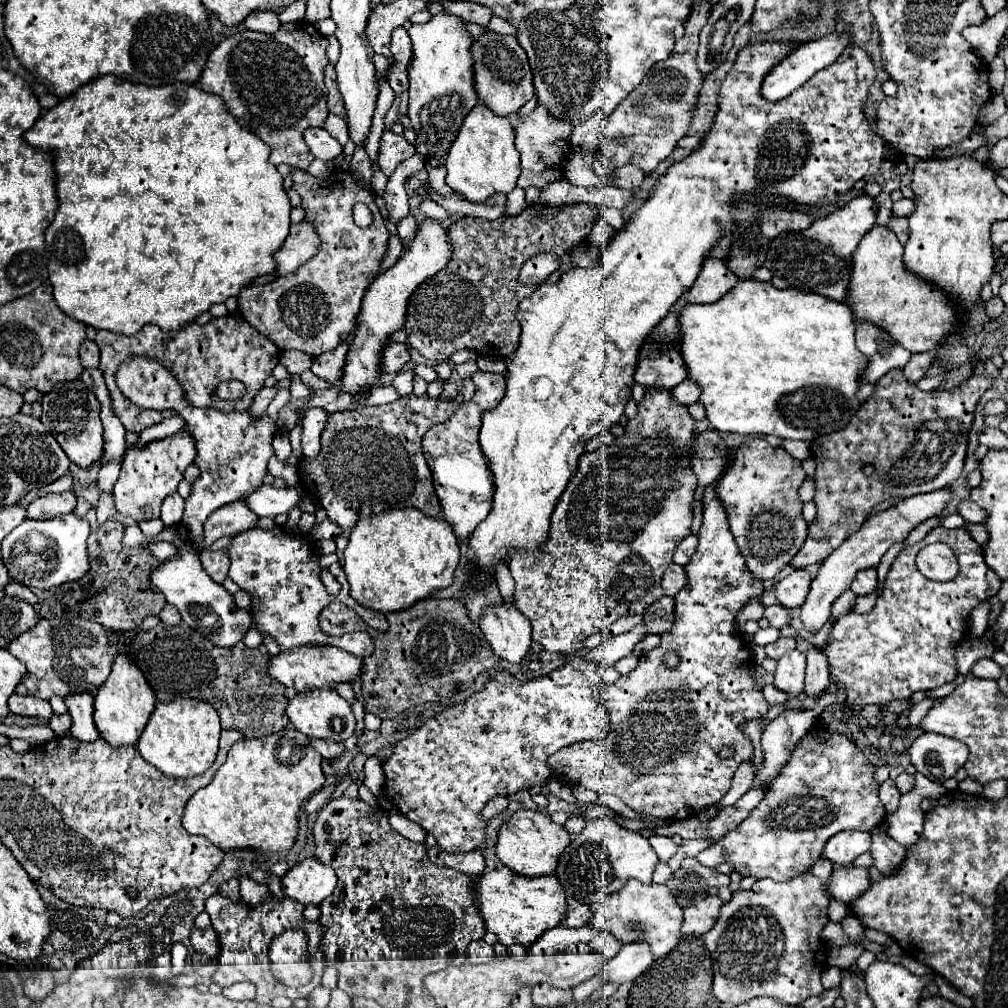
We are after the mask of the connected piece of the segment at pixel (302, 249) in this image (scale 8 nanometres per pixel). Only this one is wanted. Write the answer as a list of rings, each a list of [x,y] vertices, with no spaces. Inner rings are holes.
[[[299,222],[291,226],[291,232],[281,246],[281,250],[275,252],[277,260],[277,274],[289,274],[301,264],[305,264],[309,258],[313,258],[319,252],[321,238],[315,232],[315,226],[309,222]]]

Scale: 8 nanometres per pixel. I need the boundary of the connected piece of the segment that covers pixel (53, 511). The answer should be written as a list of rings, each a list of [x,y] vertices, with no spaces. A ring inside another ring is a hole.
[[[71,490],[61,492],[61,494],[45,494],[29,504],[27,518],[47,520],[47,518],[55,518],[59,514],[69,514],[75,510],[75,504],[77,504],[77,498]]]

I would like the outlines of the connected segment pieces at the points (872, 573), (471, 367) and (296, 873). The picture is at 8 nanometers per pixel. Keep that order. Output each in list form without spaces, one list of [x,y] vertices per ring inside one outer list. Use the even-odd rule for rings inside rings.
[[[865,568],[865,570],[861,570],[861,572],[855,574],[851,590],[857,596],[865,596],[865,594],[873,592],[875,586],[877,586],[877,570],[875,568]]]
[[[467,360],[463,364],[457,364],[455,370],[457,370],[457,374],[459,374],[461,380],[467,380],[467,378],[471,378],[477,372],[477,364],[475,364],[475,360]]]
[[[307,858],[295,864],[281,878],[283,894],[303,902],[305,906],[321,904],[327,896],[333,894],[335,886],[337,886],[335,870],[315,858]]]

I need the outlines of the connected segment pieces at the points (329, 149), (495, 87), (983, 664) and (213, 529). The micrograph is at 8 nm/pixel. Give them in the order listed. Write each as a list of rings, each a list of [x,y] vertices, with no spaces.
[[[307,128],[303,132],[303,140],[309,146],[311,154],[319,160],[325,160],[325,162],[335,160],[343,152],[343,146],[323,128]]]
[[[485,32],[471,46],[475,58],[475,86],[479,90],[479,100],[499,116],[515,114],[527,100],[535,96],[533,74],[527,62],[525,50],[513,36],[499,36],[495,32]]]
[[[983,658],[979,662],[975,662],[969,670],[975,678],[985,678],[985,680],[997,680],[1001,676],[1001,666],[995,664],[991,658]]]
[[[241,500],[225,504],[219,510],[215,510],[203,524],[203,538],[199,548],[209,548],[215,540],[223,536],[235,536],[255,526],[257,526],[255,514],[251,514]]]

